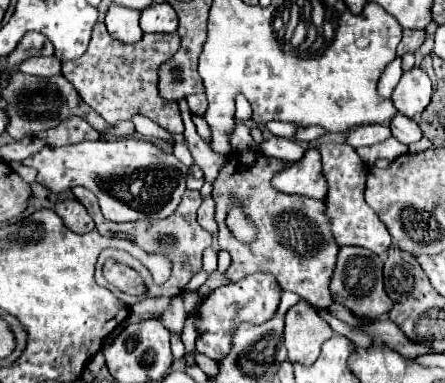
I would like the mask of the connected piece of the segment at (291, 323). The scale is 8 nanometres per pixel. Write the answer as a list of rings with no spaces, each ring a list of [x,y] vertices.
[[[305,301],[293,305],[285,315],[285,347],[291,363],[311,367],[319,357],[321,345],[331,335],[331,327]]]

